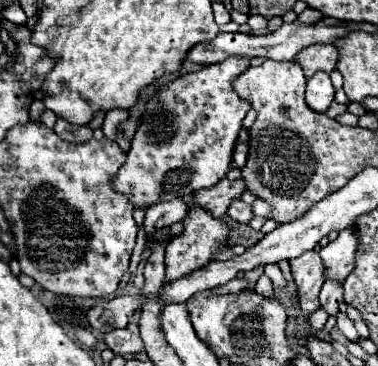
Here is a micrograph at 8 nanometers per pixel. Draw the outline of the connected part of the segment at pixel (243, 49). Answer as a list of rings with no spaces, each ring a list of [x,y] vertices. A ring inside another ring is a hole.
[[[324,18],[318,24],[306,26],[302,22],[294,22],[294,24],[284,24],[280,30],[266,34],[266,36],[246,36],[246,34],[218,34],[214,40],[206,42],[206,44],[198,44],[192,48],[192,52],[188,54],[188,60],[202,64],[202,66],[210,66],[210,64],[220,64],[222,60],[230,58],[230,56],[240,56],[240,58],[256,58],[256,56],[264,56],[276,62],[282,60],[292,60],[302,48],[310,46],[310,44],[330,44],[334,38],[342,38],[346,34],[346,24],[340,20],[330,20]]]

